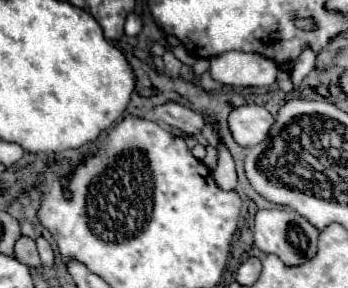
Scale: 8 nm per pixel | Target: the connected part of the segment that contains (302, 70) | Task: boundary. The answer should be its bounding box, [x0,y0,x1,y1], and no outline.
[291,47,317,91]

